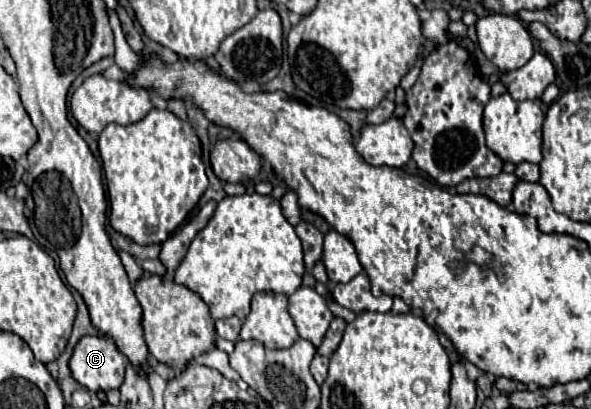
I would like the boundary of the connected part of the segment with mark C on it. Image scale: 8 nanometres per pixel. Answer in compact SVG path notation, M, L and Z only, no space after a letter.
M84 335L70 357L72 377L90 391L118 389L124 381L126 355L108 337Z

